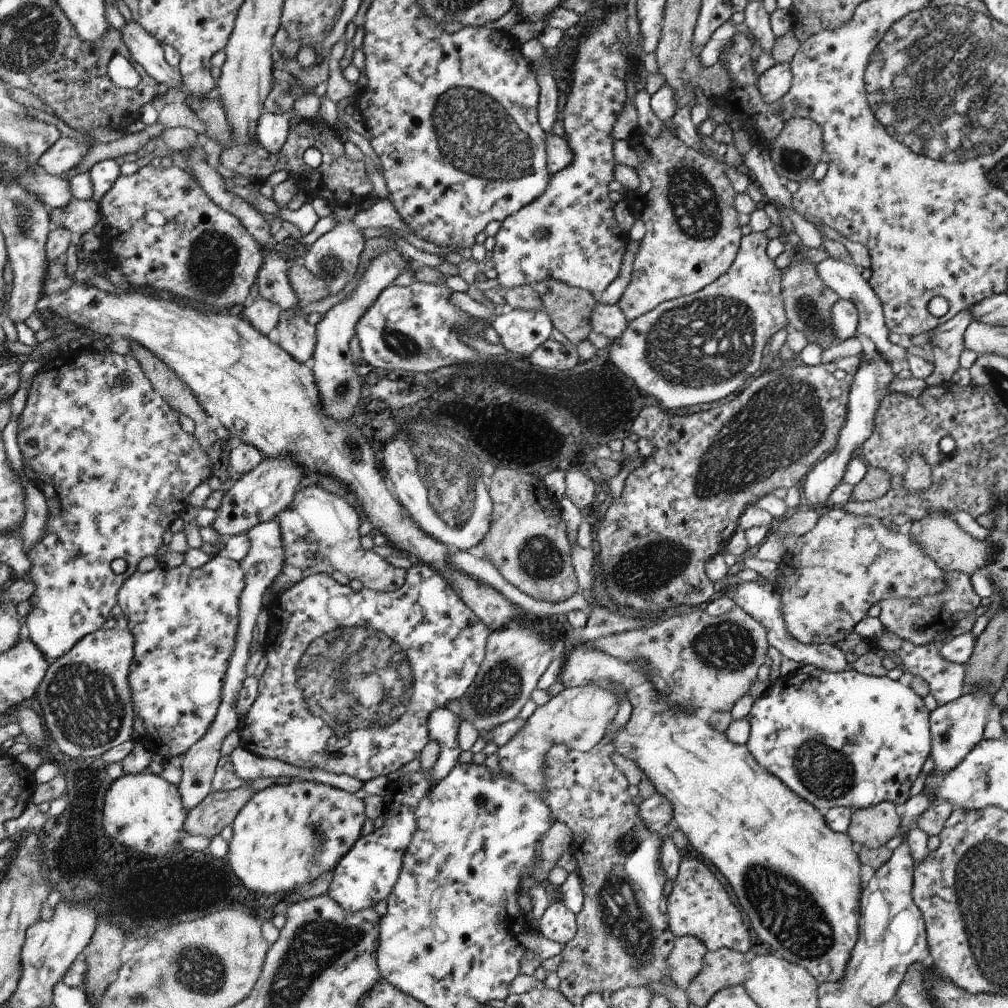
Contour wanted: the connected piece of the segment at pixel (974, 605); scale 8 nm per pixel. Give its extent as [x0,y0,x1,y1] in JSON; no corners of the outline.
[879,571,981,646]

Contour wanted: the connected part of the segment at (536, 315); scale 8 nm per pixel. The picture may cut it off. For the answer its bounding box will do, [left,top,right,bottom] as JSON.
[490,309,554,357]

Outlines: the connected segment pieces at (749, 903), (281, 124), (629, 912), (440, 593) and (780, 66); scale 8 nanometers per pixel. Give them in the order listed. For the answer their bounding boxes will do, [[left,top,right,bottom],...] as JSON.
[[558,642,862,983],[257,113,294,155],[544,745,676,1007],[239,564,491,783],[757,63,793,102]]

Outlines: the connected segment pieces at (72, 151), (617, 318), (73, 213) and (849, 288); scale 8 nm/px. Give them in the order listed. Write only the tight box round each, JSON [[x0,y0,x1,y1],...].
[[40,137,91,175],[589,300,629,341],[51,198,101,238],[815,257,908,362]]

